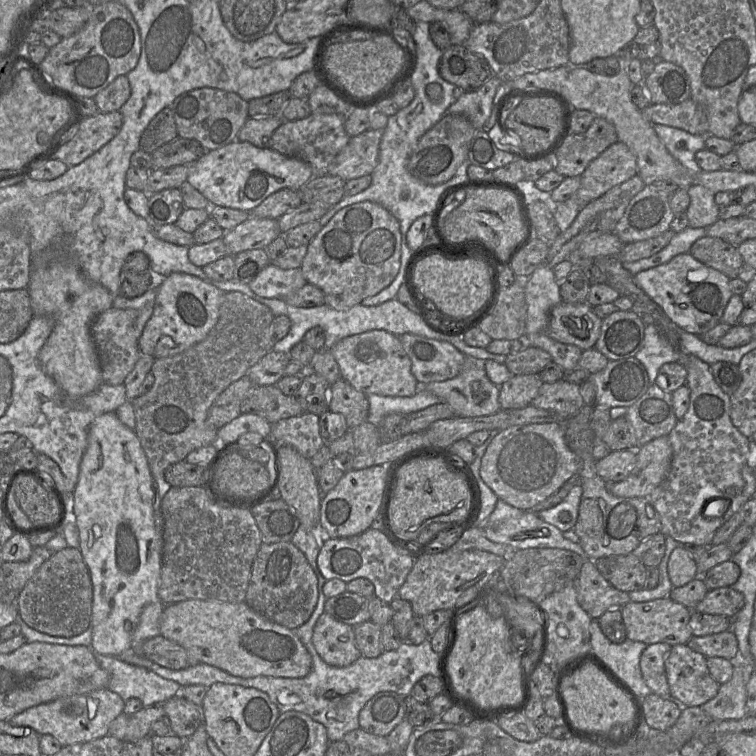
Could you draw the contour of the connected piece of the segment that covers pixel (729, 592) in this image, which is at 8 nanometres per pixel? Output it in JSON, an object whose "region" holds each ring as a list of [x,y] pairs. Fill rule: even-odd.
{"region":[[[728,586],[709,590],[706,596],[691,610],[734,619],[743,606],[743,594]]]}

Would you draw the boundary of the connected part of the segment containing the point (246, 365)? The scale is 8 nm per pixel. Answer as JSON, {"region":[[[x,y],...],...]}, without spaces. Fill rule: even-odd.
{"region":[[[238,291],[224,292],[217,323],[204,340],[179,354],[155,359],[150,371],[155,378],[153,386],[146,394],[139,394],[131,401],[136,420],[135,433],[147,456],[154,480],[155,475],[164,475],[167,467],[184,461],[193,450],[218,443],[218,430],[208,419],[209,409],[229,385],[245,376],[252,366],[272,350],[270,327],[274,317],[271,310],[259,301]]]}

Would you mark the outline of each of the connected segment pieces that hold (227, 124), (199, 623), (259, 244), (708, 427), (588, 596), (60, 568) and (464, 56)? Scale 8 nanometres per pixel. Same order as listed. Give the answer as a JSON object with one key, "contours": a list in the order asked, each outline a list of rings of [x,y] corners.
{"contours":[[[[204,87],[179,95],[168,107],[173,112],[177,135],[196,140],[206,151],[221,148],[236,140],[248,119],[248,102],[233,92]]],[[[189,599],[168,604],[161,614],[159,628],[161,636],[182,646],[199,663],[215,666],[233,676],[303,678],[312,669],[311,655],[295,632],[257,613],[245,601],[230,603]]],[[[250,216],[231,231],[225,232],[223,241],[228,255],[252,249],[265,249],[273,240],[282,235],[278,219]]],[[[681,355],[679,362],[687,371],[689,408],[667,435],[673,452],[670,471],[647,498],[659,516],[662,534],[683,544],[708,547],[717,529],[731,517],[724,516],[727,508],[715,509],[715,504],[720,498],[724,503],[725,497],[735,497],[744,488],[742,469],[751,439],[732,424],[730,396],[716,383],[710,365],[694,355]]],[[[586,559],[577,578],[577,601],[592,618],[598,620],[606,611],[621,609],[630,602],[629,593],[613,587],[599,572],[593,560]]],[[[66,547],[55,552],[35,572],[17,595],[17,612],[32,629],[55,637],[74,637],[91,624],[93,586],[89,569],[79,549]]],[[[451,45],[443,50],[438,71],[445,81],[465,92],[477,90],[494,76],[488,62],[465,45]]]]}

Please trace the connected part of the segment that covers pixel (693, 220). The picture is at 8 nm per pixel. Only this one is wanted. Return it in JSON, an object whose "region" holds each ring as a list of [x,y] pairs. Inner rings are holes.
{"region":[[[694,184],[687,187],[690,204],[685,214],[691,228],[708,228],[719,218],[719,207],[714,201],[712,191],[704,186]]]}

